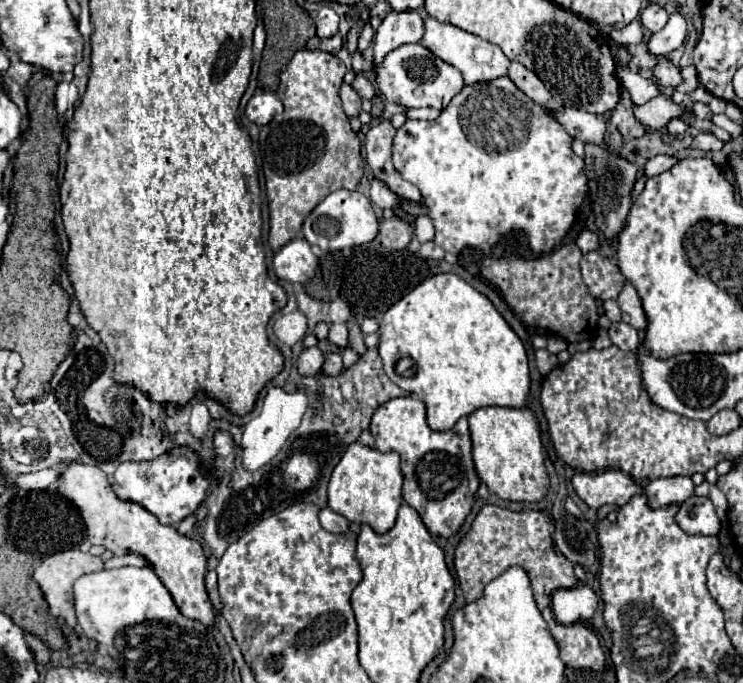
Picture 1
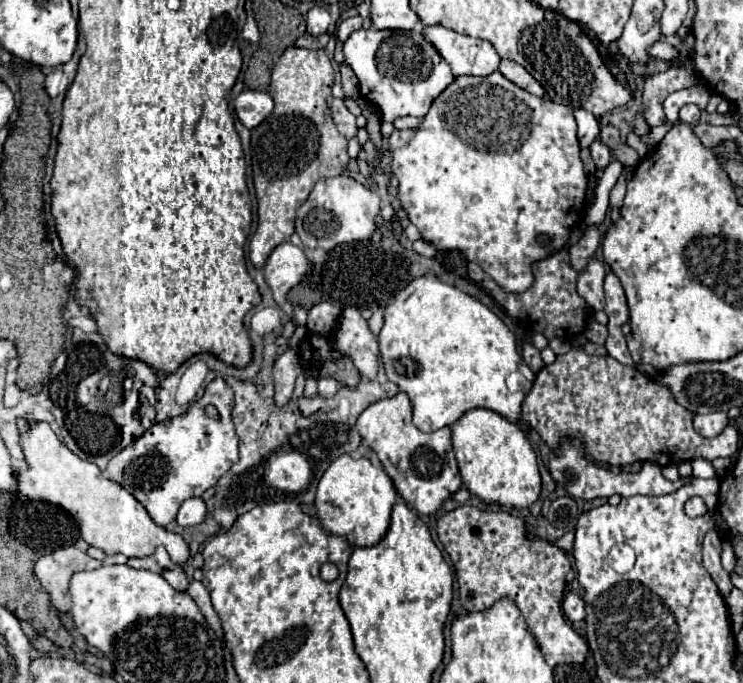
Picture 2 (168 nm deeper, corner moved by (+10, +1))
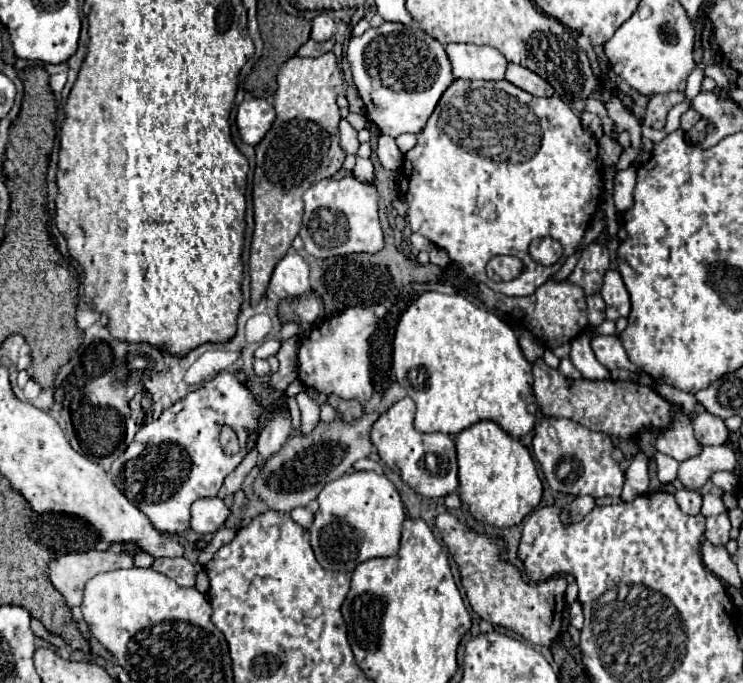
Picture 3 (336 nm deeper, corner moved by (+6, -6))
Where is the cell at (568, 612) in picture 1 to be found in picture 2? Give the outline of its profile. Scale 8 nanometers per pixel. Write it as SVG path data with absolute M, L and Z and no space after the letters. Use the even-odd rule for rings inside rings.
M569 591L569 593L565 595L565 599L563 599L563 603L561 603L561 609L563 609L565 617L567 617L571 623L585 619L585 601L583 601L579 595L575 595L573 591Z

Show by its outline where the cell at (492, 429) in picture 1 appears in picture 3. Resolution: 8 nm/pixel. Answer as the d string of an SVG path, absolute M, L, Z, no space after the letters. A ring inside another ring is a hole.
M477 422L455 436L457 464L459 464L459 498L463 506L483 524L515 526L529 512L533 512L543 494L535 462L529 450L495 422Z

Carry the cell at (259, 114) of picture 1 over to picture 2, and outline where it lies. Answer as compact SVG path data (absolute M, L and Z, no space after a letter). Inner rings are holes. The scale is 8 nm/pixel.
M245 89L233 101L233 107L235 107L235 113L237 113L239 121L247 129L253 129L273 111L273 99L267 93L263 93L263 91Z

